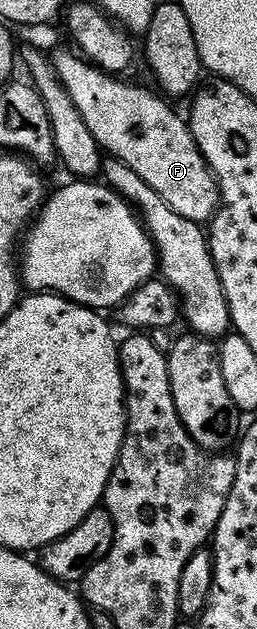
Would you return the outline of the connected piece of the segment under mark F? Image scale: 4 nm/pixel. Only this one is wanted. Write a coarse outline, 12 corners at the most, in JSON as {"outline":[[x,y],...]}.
{"outline":[[68,48],[52,68],[98,146],[174,214],[220,191],[187,119]]}

